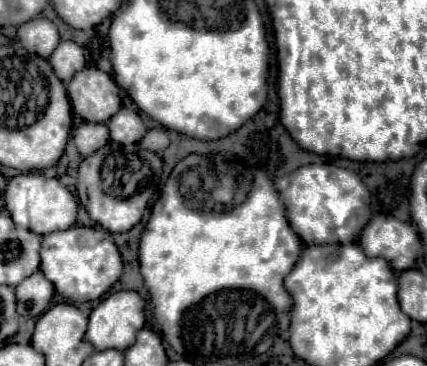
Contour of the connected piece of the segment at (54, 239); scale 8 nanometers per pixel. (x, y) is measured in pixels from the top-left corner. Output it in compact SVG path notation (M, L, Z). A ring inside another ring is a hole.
M73 226L61 232L43 236L41 244L41 272L53 282L55 292L69 302L99 300L123 274L121 254L103 228Z

